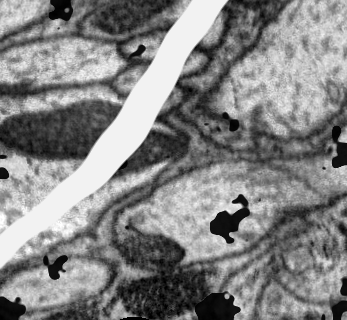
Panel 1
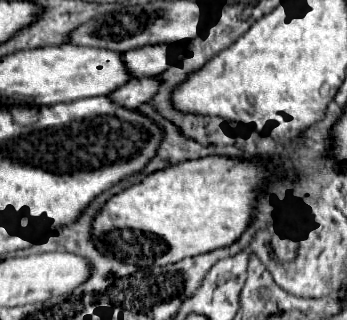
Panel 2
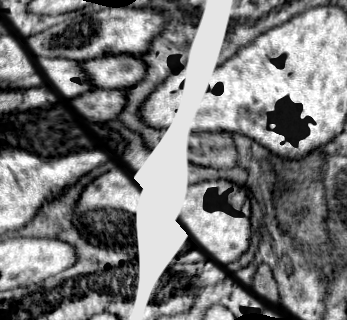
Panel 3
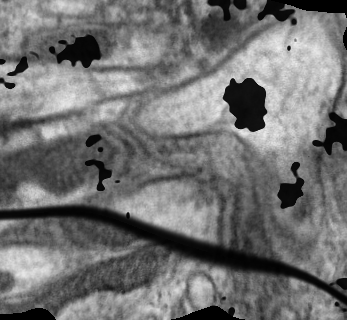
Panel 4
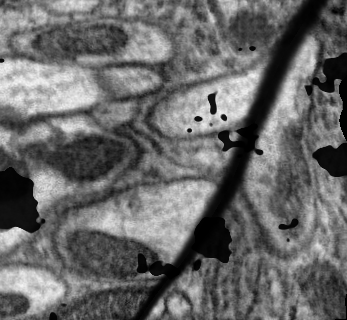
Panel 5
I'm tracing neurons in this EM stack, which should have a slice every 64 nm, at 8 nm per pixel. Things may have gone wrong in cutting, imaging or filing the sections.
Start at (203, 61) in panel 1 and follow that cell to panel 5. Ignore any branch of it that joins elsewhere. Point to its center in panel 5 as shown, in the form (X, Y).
(124, 83)

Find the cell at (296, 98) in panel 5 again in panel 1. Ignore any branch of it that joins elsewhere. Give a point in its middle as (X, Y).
(299, 72)

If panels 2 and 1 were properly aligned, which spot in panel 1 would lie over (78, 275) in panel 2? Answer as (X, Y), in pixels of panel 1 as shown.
(86, 282)

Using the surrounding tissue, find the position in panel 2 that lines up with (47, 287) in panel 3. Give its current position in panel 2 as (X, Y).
(50, 305)

